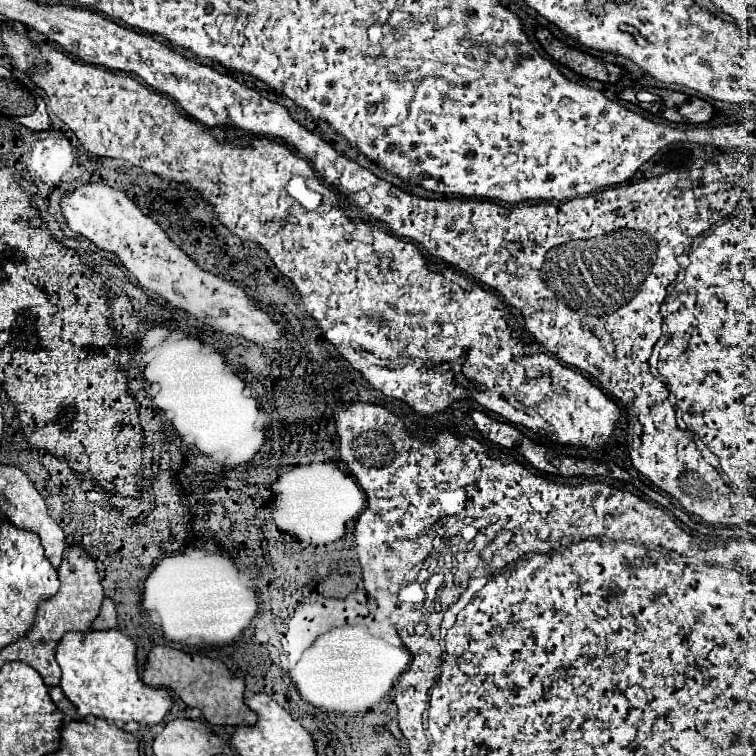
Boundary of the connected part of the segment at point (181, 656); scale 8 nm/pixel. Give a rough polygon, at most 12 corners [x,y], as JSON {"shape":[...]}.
{"shape":[[152,646],[148,686],[210,724],[254,724],[244,682],[220,660]]}

